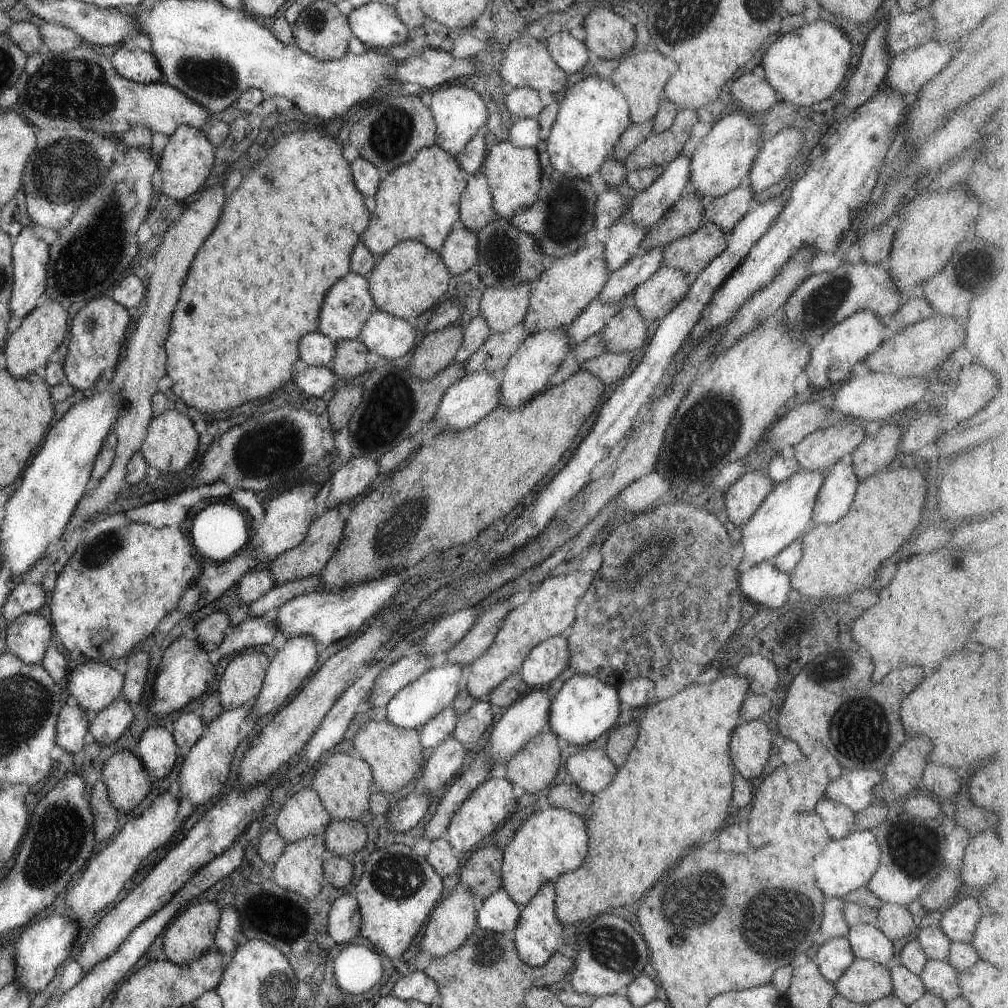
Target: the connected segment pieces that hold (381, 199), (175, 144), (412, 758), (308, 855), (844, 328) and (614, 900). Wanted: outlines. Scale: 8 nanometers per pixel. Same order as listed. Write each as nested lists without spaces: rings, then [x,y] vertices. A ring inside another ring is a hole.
[[[435,144],[423,147],[410,161],[390,170],[377,185],[373,195],[375,209],[370,214],[365,230],[359,235],[361,244],[371,254],[379,256],[403,241],[417,241],[432,251],[438,251],[449,231],[458,225],[458,198],[465,188],[466,177],[467,173],[461,170],[458,162],[448,152]]]
[[[190,126],[177,127],[167,139],[157,158],[156,168],[161,176],[161,193],[176,201],[182,201],[201,190],[213,166],[214,148],[203,130]]]
[[[387,718],[379,720],[379,722],[374,720],[363,722],[353,737],[353,746],[348,754],[367,762],[371,770],[373,786],[368,799],[368,810],[375,816],[387,811],[387,800],[384,794],[403,788],[411,779],[417,777],[425,755],[419,745],[417,731],[395,726]]]
[[[311,834],[295,843],[286,844],[283,853],[273,864],[273,882],[284,890],[289,890],[312,900],[319,894],[319,890],[326,884],[324,882],[322,865],[327,855],[324,848],[322,834]]]
[[[861,309],[840,320],[837,324],[827,329],[823,336],[812,346],[804,368],[807,376],[808,386],[819,390],[819,388],[828,389],[833,384],[840,384],[851,376],[852,369],[857,371],[860,364],[870,352],[882,342],[880,334],[884,329],[882,319],[870,309]]]
[[[719,674],[715,680],[708,683],[697,684],[691,682],[673,696],[651,702],[643,710],[636,713],[634,718],[637,720],[639,736],[636,736],[637,742],[633,745],[633,750],[629,751],[627,760],[621,764],[621,768],[617,770],[615,778],[611,780],[611,784],[605,786],[603,790],[596,792],[592,796],[592,801],[589,803],[587,810],[580,816],[585,823],[588,836],[585,858],[576,869],[559,874],[554,881],[555,916],[557,916],[557,920],[563,924],[564,928],[571,924],[575,925],[581,920],[585,920],[585,918],[591,918],[591,916],[608,912],[612,908],[635,902],[639,896],[643,896],[643,892],[645,892],[649,886],[655,884],[655,880],[657,880],[661,874],[665,874],[665,870],[669,870],[669,868],[683,856],[683,852],[685,852],[691,844],[699,842],[699,840],[703,838],[703,834],[713,834],[713,832],[717,832],[717,830],[723,826],[725,816],[729,815],[727,814],[727,806],[731,804],[731,780],[733,780],[735,773],[728,753],[728,740],[734,728],[738,725],[738,710],[747,694],[749,694],[748,682],[744,676],[737,674],[722,676]]]

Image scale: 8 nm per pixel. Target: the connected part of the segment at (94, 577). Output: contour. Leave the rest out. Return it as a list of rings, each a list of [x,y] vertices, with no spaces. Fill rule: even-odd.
[[[129,523],[112,532],[101,533],[78,546],[55,580],[49,594],[53,634],[55,632],[67,652],[79,650],[93,661],[106,662],[127,656],[139,642],[153,635],[157,624],[177,607],[183,592],[193,585],[205,562],[193,548],[184,527],[155,528],[145,523]],[[97,630],[107,630],[109,638],[99,646],[87,646],[91,634]]]

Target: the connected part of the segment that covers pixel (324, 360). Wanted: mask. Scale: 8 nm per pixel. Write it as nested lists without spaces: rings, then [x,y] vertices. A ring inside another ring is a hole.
[[[315,330],[299,340],[298,358],[301,358],[305,364],[314,367],[328,366],[335,354],[335,345],[336,343],[330,338]]]

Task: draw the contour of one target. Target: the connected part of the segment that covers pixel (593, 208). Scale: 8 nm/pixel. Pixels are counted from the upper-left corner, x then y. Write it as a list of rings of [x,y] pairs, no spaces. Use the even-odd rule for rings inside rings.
[[[552,170],[549,174],[542,173],[539,179],[539,190],[537,200],[523,212],[515,213],[509,222],[521,232],[532,236],[535,244],[544,255],[552,256],[553,260],[571,253],[583,246],[584,234],[595,228],[609,228],[615,219],[618,219],[623,212],[623,198],[615,188],[608,188],[597,195],[586,179],[570,179],[568,176]]]

